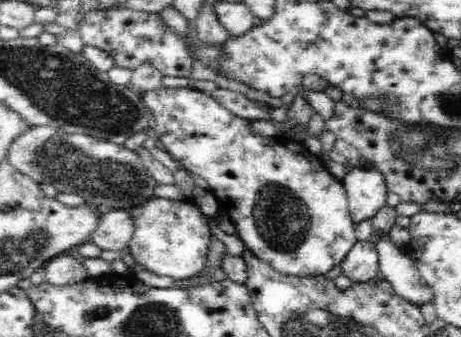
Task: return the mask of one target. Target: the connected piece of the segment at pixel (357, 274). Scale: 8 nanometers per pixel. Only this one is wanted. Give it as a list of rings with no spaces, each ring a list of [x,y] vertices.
[[[369,240],[358,241],[339,266],[341,266],[341,275],[351,279],[353,285],[377,279],[378,253],[375,244]]]

